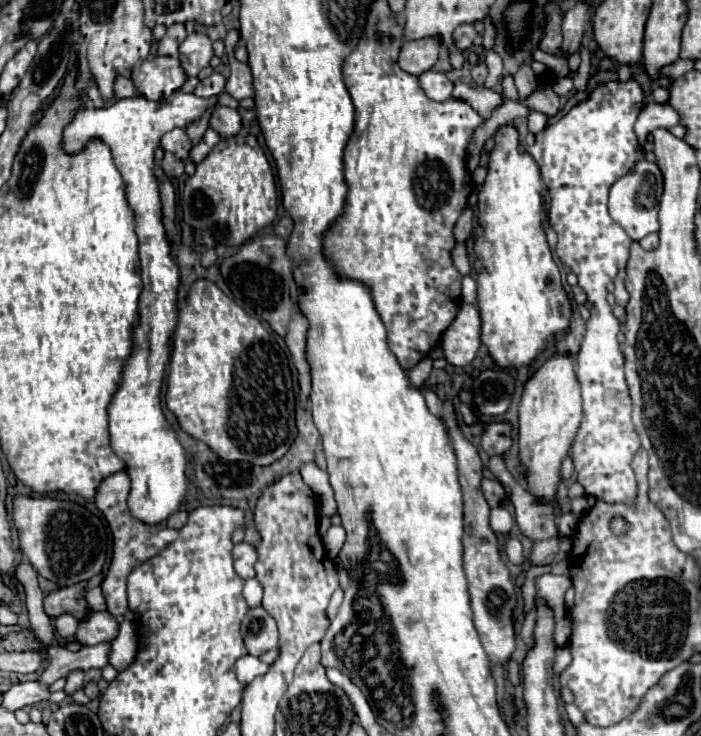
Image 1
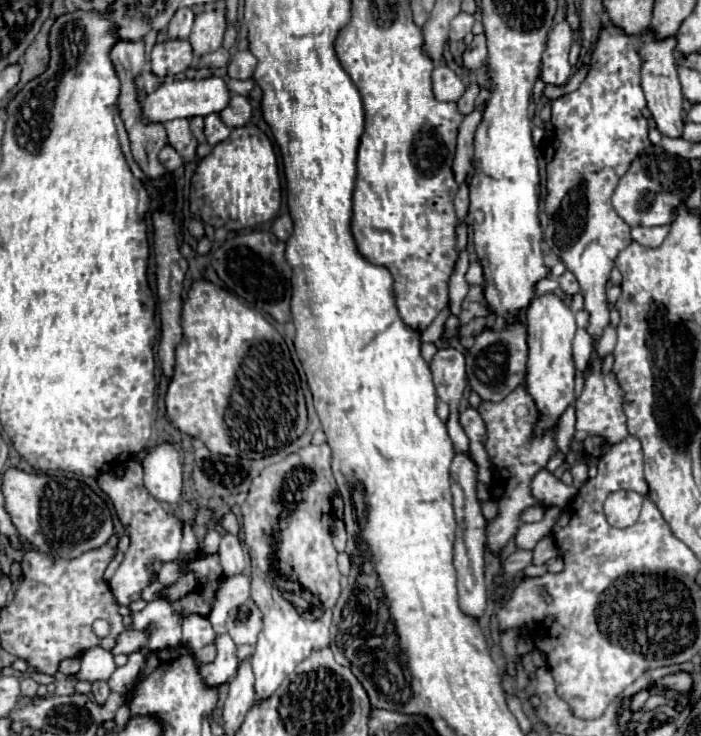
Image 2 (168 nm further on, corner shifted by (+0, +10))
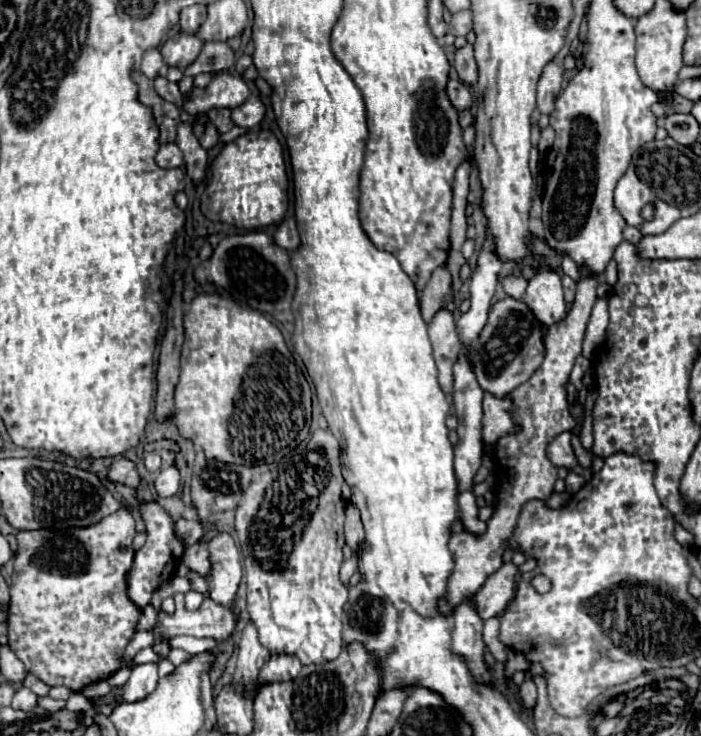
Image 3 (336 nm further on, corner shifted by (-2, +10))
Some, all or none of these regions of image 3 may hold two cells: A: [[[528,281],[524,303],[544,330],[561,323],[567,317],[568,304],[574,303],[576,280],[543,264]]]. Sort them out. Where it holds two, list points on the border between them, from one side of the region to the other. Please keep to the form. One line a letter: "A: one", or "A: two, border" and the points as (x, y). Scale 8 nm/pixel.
A: two, border (561, 273), (559, 277), (563, 297), (568, 303)

